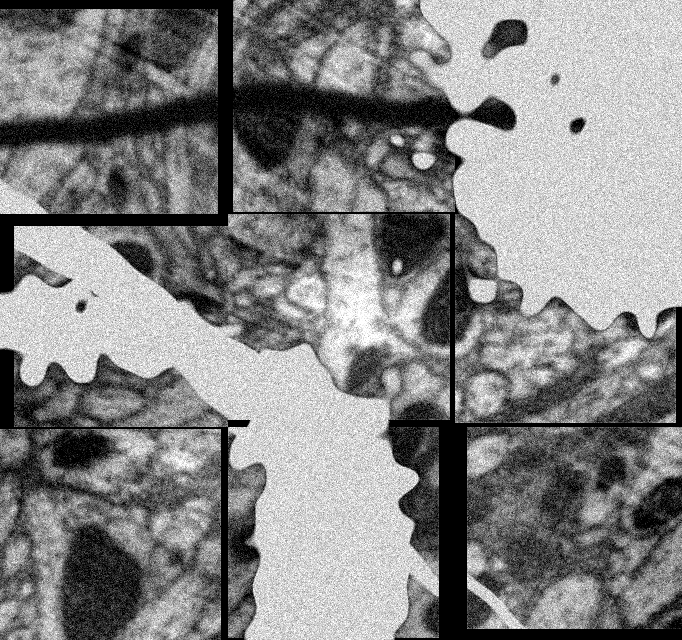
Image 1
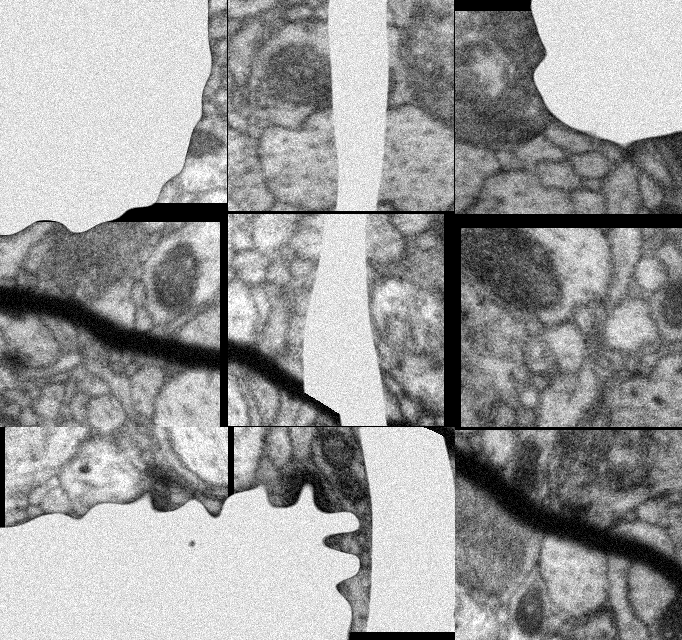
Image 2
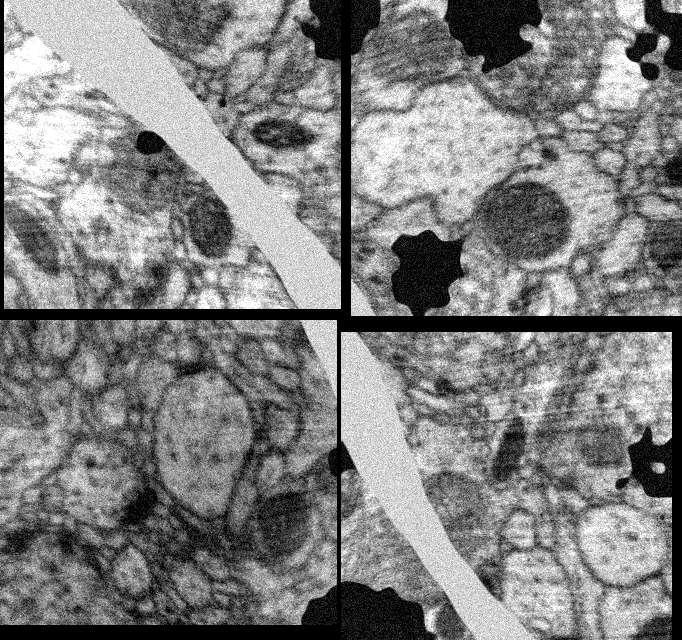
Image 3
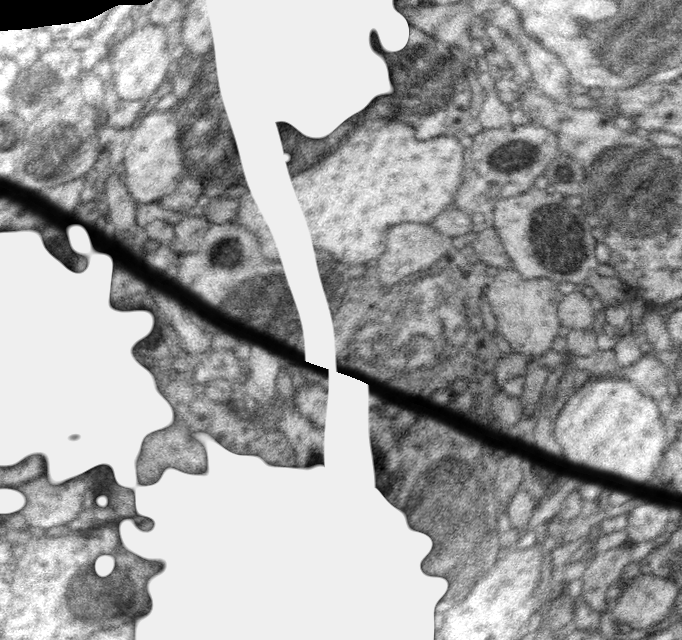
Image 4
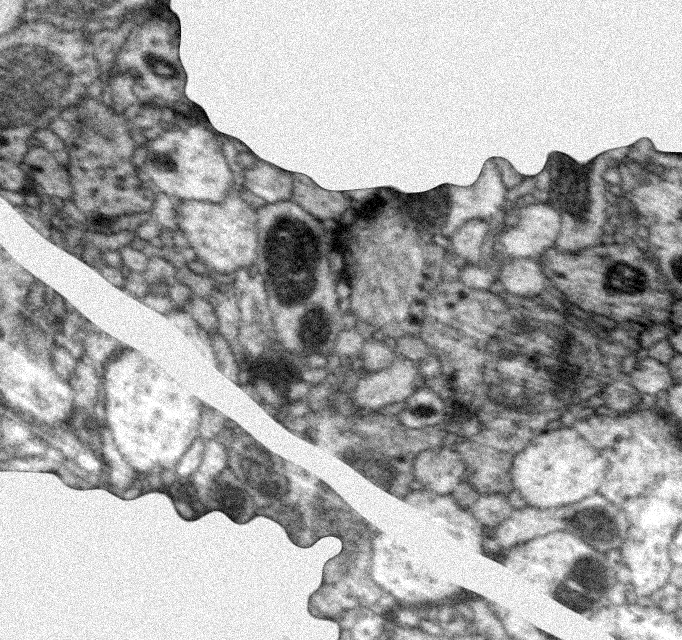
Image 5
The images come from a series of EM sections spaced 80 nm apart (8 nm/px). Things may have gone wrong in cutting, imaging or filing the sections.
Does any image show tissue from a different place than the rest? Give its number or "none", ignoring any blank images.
1

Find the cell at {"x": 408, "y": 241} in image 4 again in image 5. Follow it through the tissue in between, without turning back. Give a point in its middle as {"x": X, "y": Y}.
{"x": 314, "y": 191}

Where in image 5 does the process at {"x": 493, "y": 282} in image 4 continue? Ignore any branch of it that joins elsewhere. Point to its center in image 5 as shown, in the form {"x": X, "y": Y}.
{"x": 225, "y": 235}

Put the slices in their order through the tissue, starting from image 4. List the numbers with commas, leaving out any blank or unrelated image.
4, 3, 2, 5

